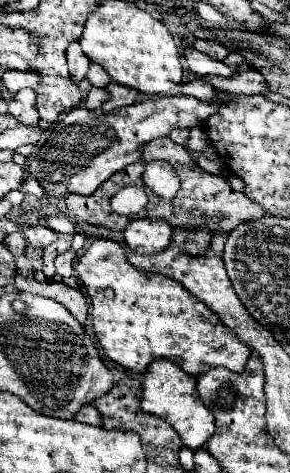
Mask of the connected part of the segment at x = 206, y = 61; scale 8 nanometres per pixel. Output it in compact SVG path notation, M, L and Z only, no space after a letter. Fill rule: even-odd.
M187 47L183 51L183 57L187 59L187 65L195 75L225 75L225 77L229 77L233 73L233 69L229 65L225 65L223 61L215 61L209 55L199 53L193 47Z

